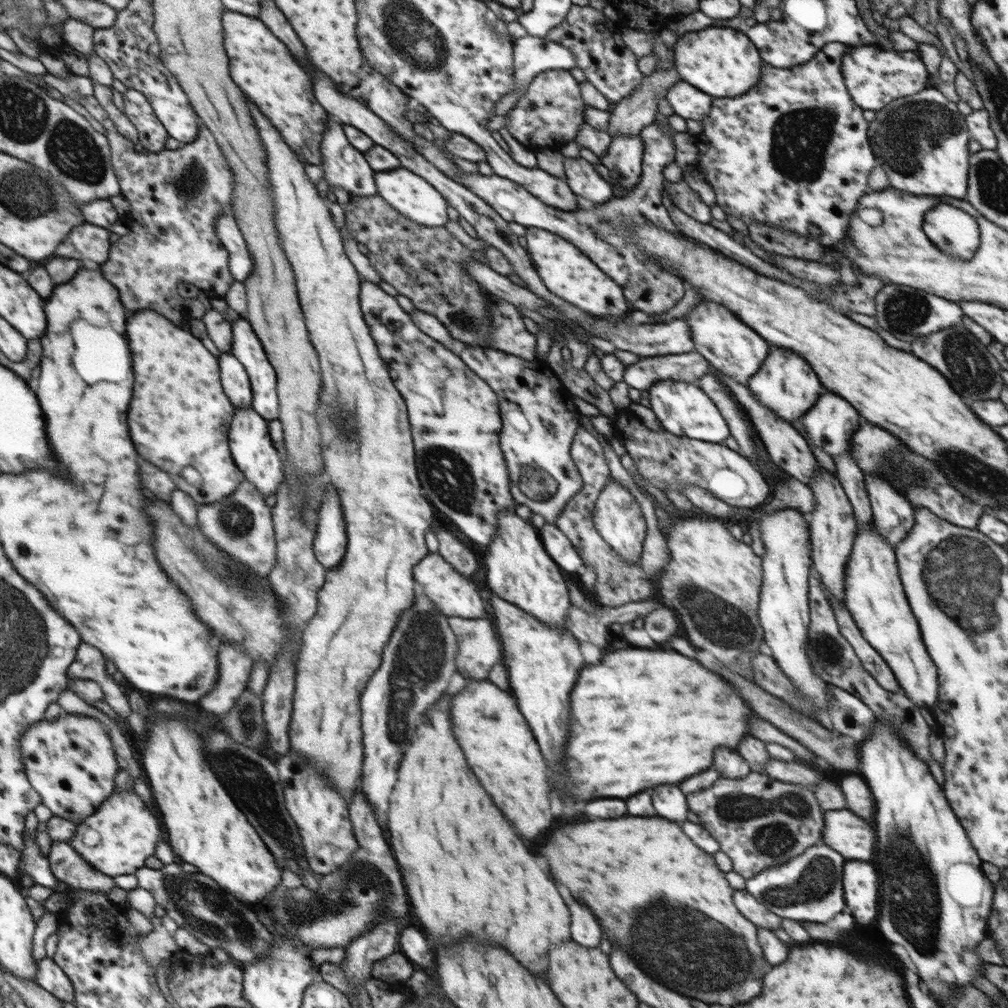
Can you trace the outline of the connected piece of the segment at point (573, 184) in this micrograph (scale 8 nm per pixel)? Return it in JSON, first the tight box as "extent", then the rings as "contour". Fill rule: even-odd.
{"extent":[563,157,611,205],"contour":[[[565,157],[563,163],[568,186],[583,204],[597,205],[611,199],[611,184],[590,162],[582,157]]]}

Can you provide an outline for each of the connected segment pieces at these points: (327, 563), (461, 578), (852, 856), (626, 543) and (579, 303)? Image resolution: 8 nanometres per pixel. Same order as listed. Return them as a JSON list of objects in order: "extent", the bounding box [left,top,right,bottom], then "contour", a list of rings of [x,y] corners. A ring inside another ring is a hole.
[{"extent":[313,481,347,570],"contour":[[[327,481],[323,503],[319,510],[317,535],[313,540],[313,552],[324,570],[338,567],[347,548],[347,530],[339,496]]]},{"extent":[413,552,486,619],"contour":[[[438,552],[428,553],[424,559],[414,566],[413,578],[419,586],[422,586],[422,593],[430,599],[430,602],[436,604],[436,608],[442,614],[466,619],[486,618],[486,608],[482,604],[482,598],[480,598],[476,584],[470,582],[470,578],[458,573],[456,569],[452,570],[452,568],[454,567],[450,566]]]},{"extent":[822,810,876,860],"contour":[[[829,810],[823,813],[822,842],[840,853],[845,860],[870,860],[876,846],[872,823],[858,818],[850,810]]]},{"extent":[593,476,647,564],"contour":[[[612,476],[607,486],[602,489],[595,502],[593,523],[600,536],[612,547],[612,550],[628,564],[641,561],[642,548],[647,535],[647,522],[640,505],[633,494],[621,486]]]},{"extent":[525,227,628,318],"contour":[[[527,227],[525,237],[527,253],[536,267],[538,276],[550,292],[558,294],[562,300],[595,317],[610,314],[612,317],[624,318],[628,312],[628,302],[622,287],[612,278],[608,278],[594,262],[590,262],[590,258],[582,254],[577,246],[561,236],[536,227]]]}]

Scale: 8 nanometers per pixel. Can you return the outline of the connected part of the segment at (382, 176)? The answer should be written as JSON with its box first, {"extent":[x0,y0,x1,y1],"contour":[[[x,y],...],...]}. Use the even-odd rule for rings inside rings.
{"extent":[375,166,449,227],"contour":[[[402,166],[390,171],[375,171],[377,194],[404,217],[428,227],[445,226],[449,221],[446,199],[425,178]]]}

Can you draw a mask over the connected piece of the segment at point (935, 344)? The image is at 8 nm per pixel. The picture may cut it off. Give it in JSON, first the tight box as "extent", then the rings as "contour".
{"extent":[912,324,1005,405],"contour":[[[963,324],[946,327],[944,330],[920,336],[912,342],[912,350],[920,360],[926,360],[938,372],[946,376],[950,386],[971,405],[974,400],[998,399],[999,392],[1005,382],[1001,375],[1000,363],[986,350],[982,342],[978,342]]]}

